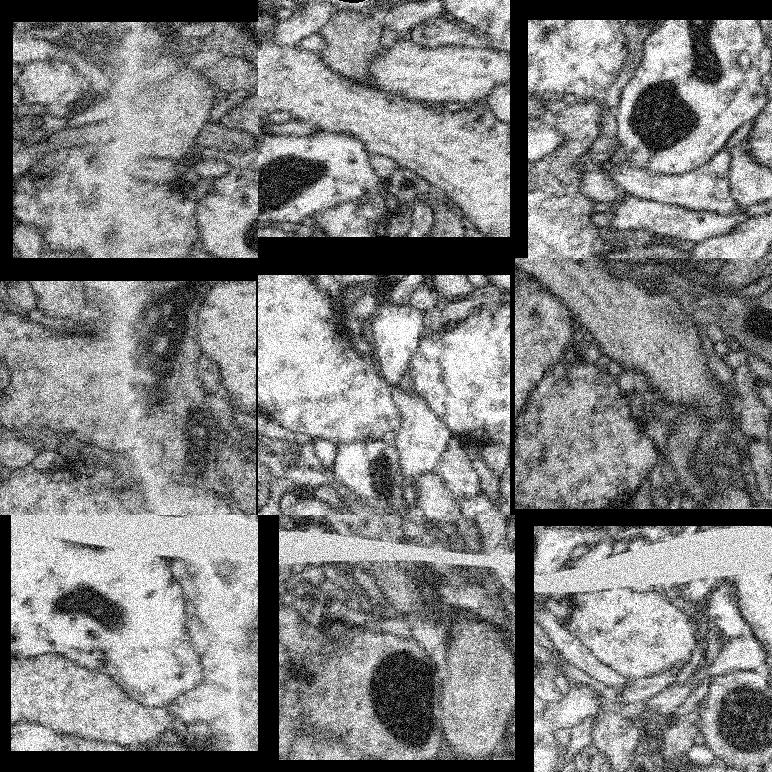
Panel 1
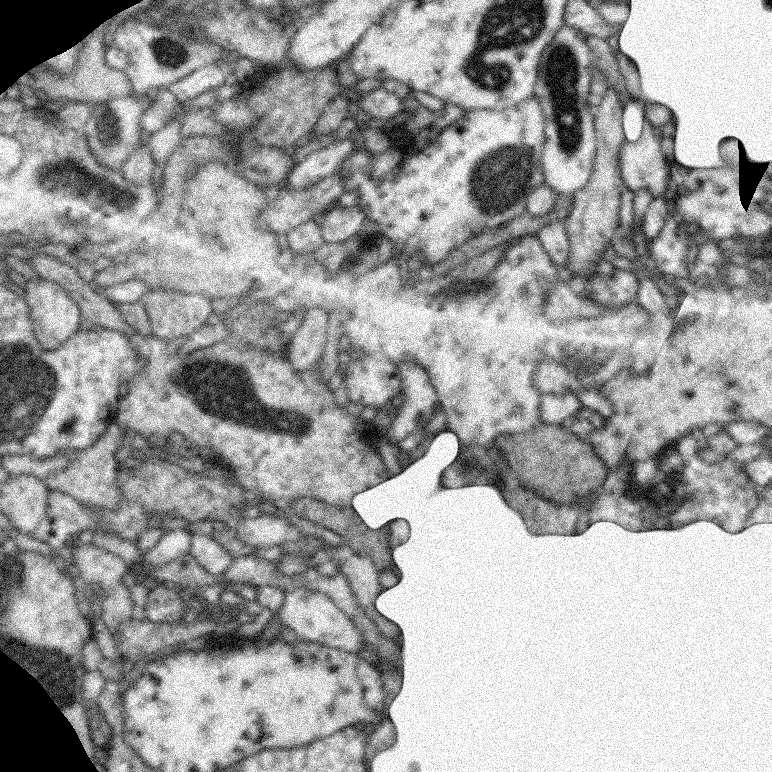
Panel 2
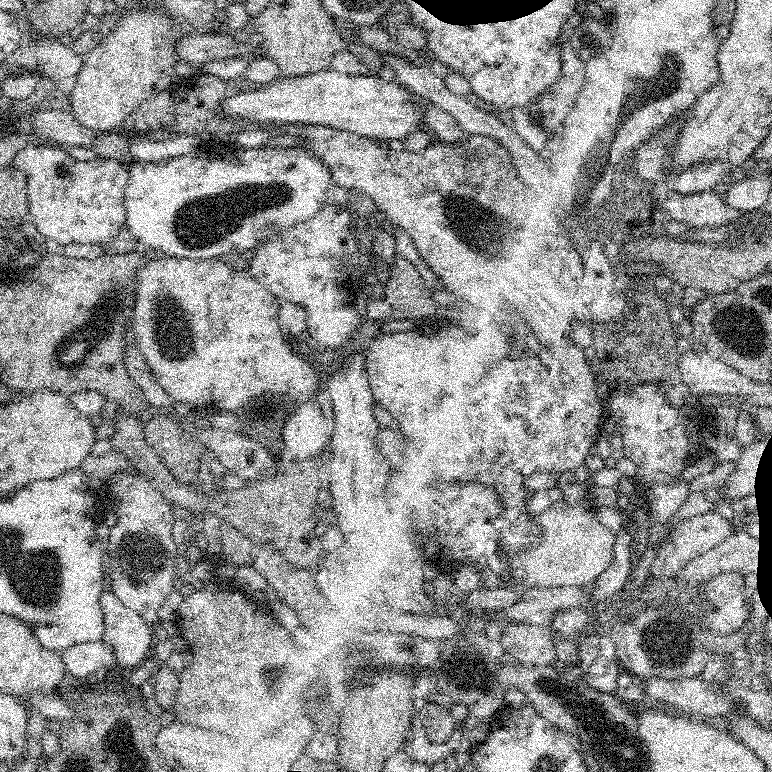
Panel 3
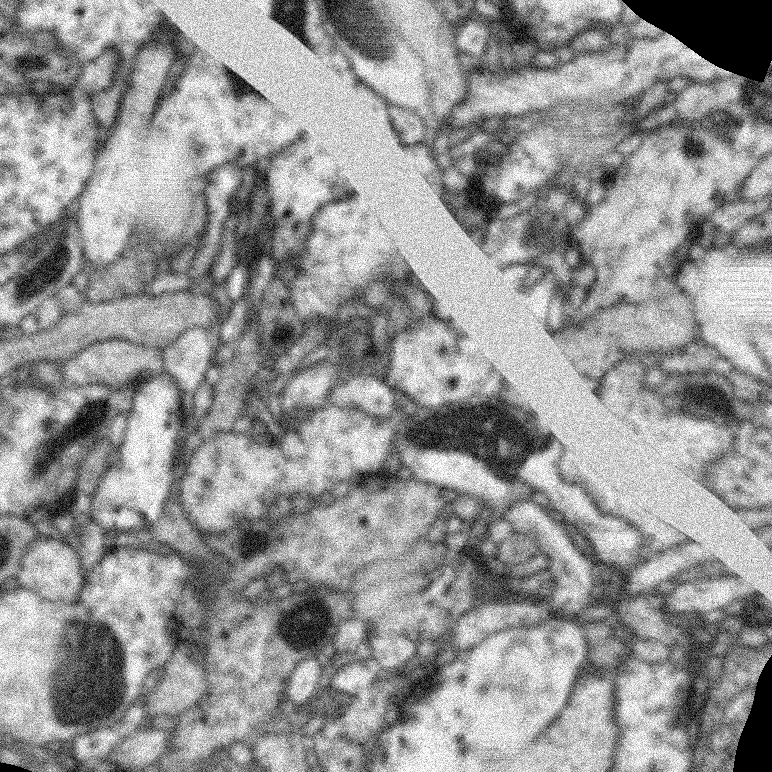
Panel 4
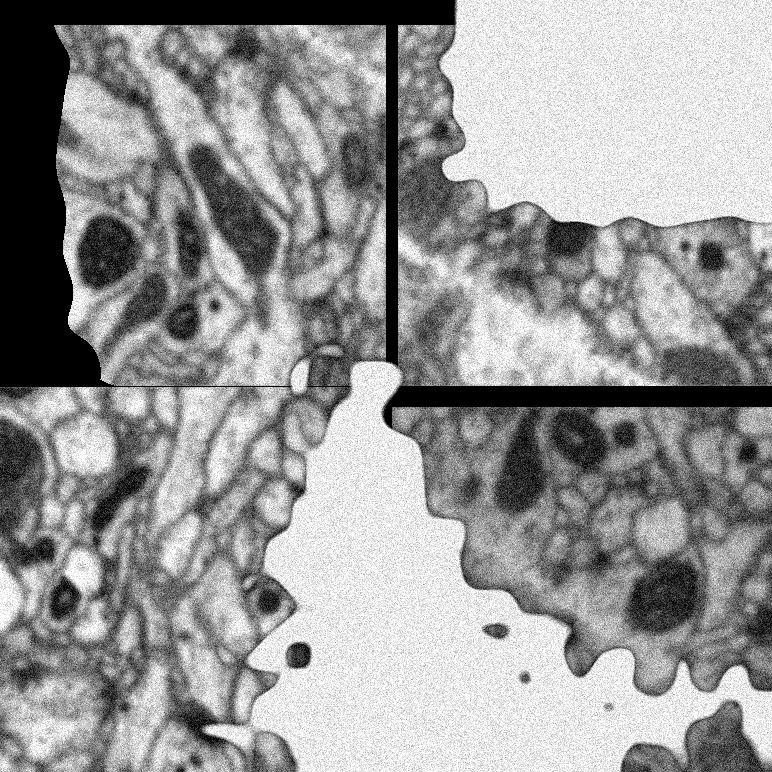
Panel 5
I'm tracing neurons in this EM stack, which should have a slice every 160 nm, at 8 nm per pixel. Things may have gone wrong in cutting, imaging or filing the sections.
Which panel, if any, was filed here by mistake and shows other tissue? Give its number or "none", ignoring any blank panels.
5

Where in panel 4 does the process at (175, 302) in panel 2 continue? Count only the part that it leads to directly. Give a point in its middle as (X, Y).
(252, 641)

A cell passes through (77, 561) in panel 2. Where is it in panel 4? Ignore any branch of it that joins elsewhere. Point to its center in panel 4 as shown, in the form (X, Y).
(285, 757)

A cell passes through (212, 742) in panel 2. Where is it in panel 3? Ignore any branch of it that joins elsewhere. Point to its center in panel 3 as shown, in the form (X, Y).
(37, 557)

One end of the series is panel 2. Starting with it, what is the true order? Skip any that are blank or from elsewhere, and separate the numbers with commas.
2, 4, 1, 3

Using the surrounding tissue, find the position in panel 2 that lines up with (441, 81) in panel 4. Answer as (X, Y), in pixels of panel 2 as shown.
(588, 170)

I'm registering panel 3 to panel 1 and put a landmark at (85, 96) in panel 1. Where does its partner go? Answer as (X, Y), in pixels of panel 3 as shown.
(26, 49)

